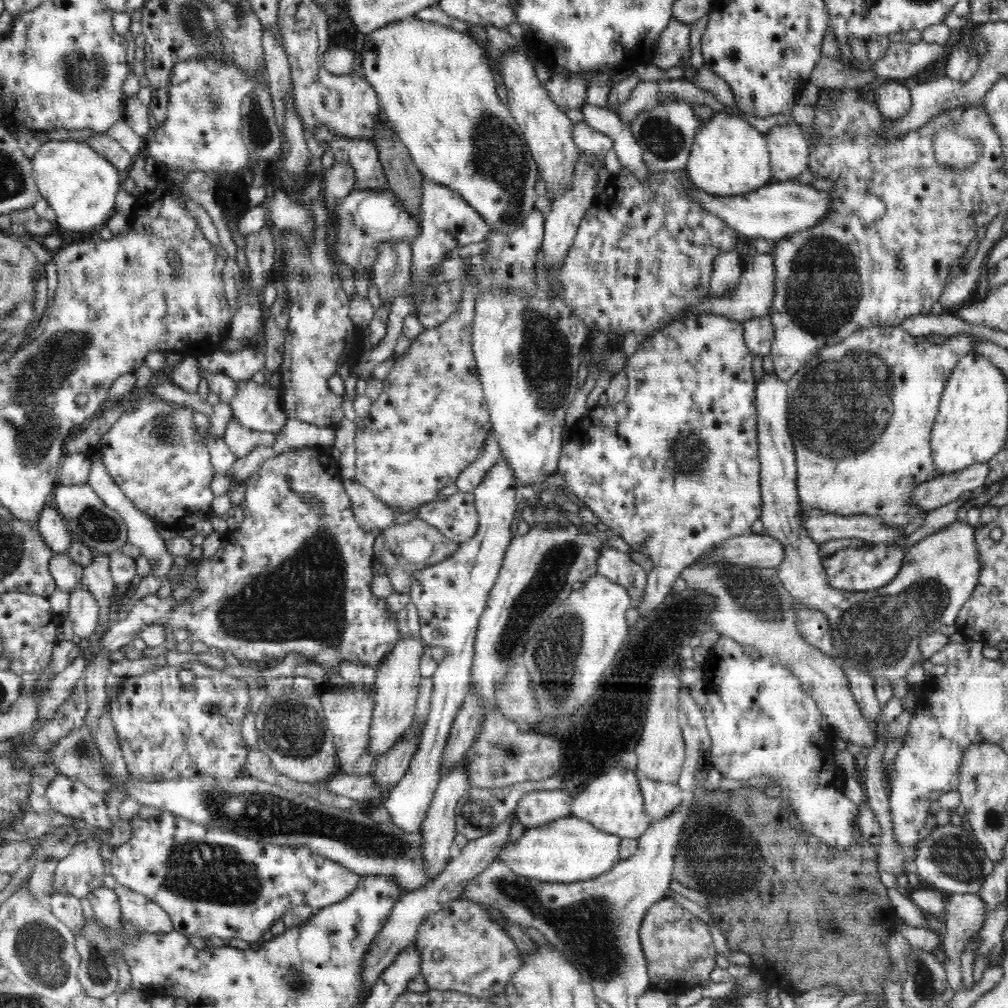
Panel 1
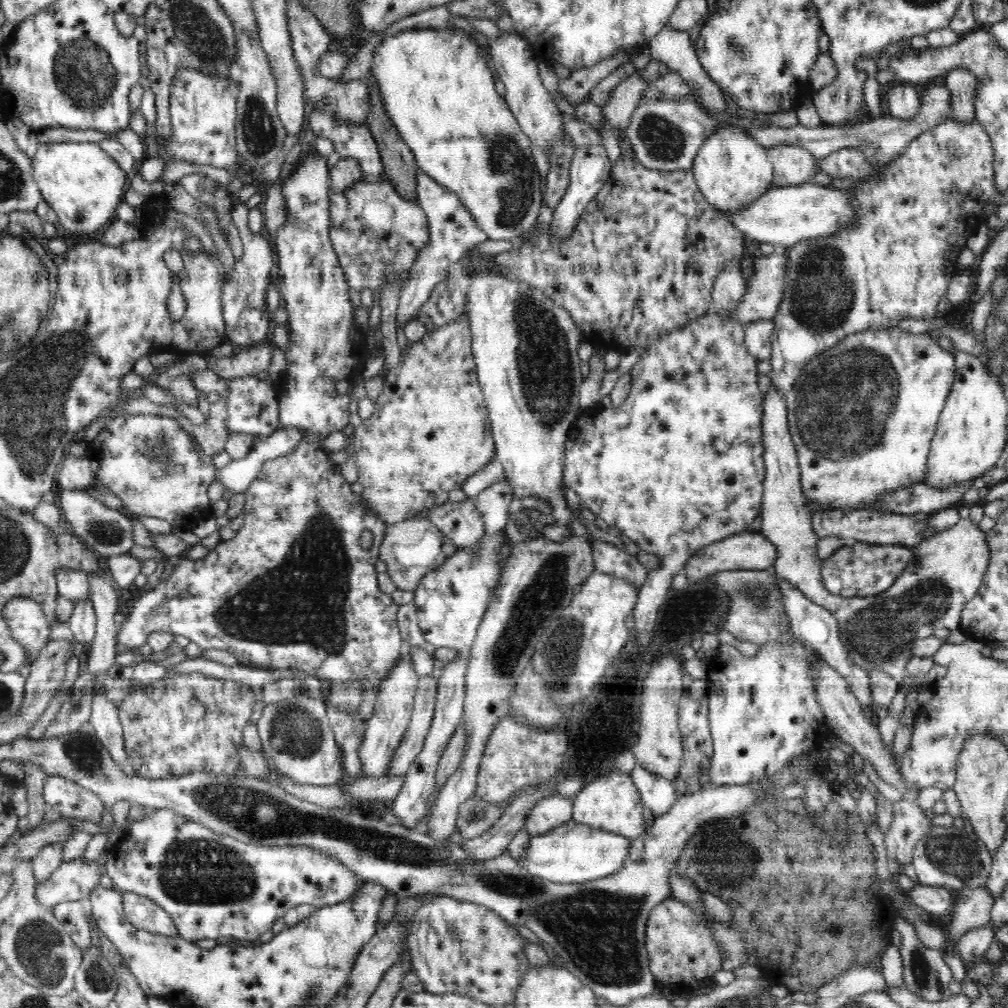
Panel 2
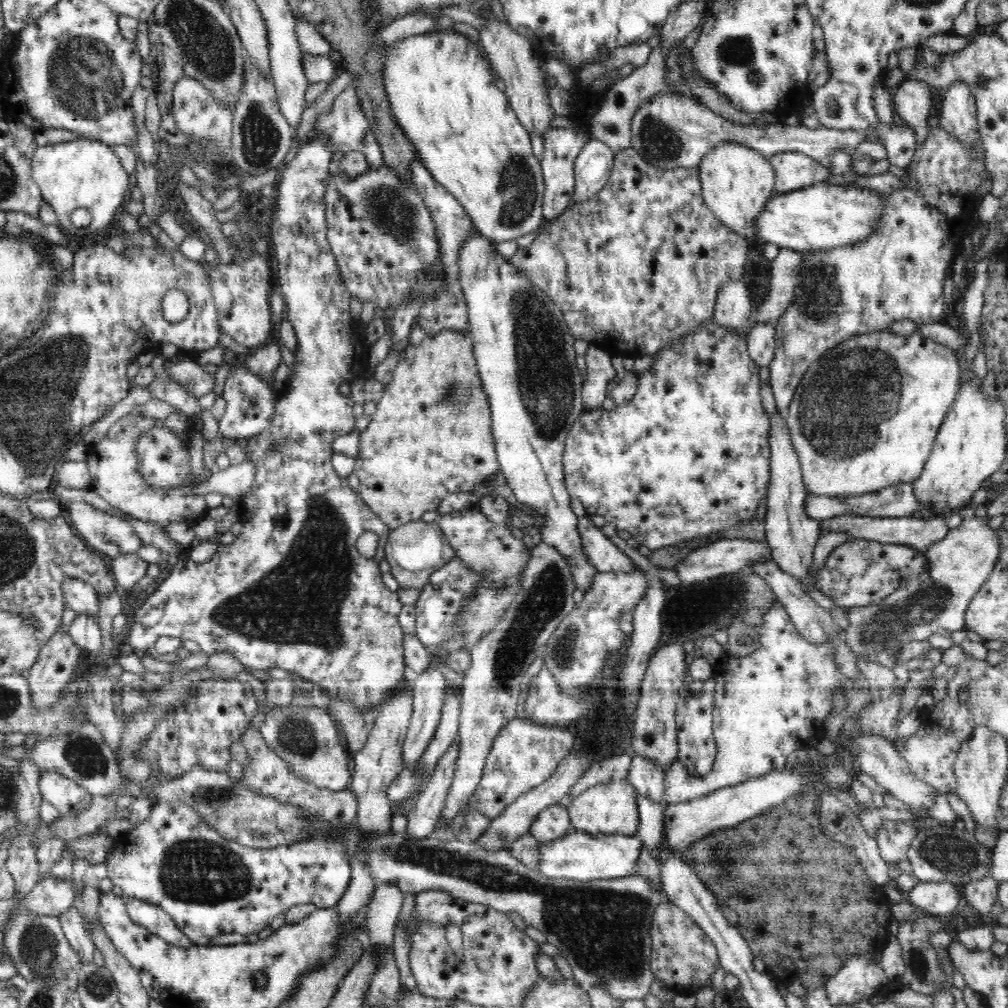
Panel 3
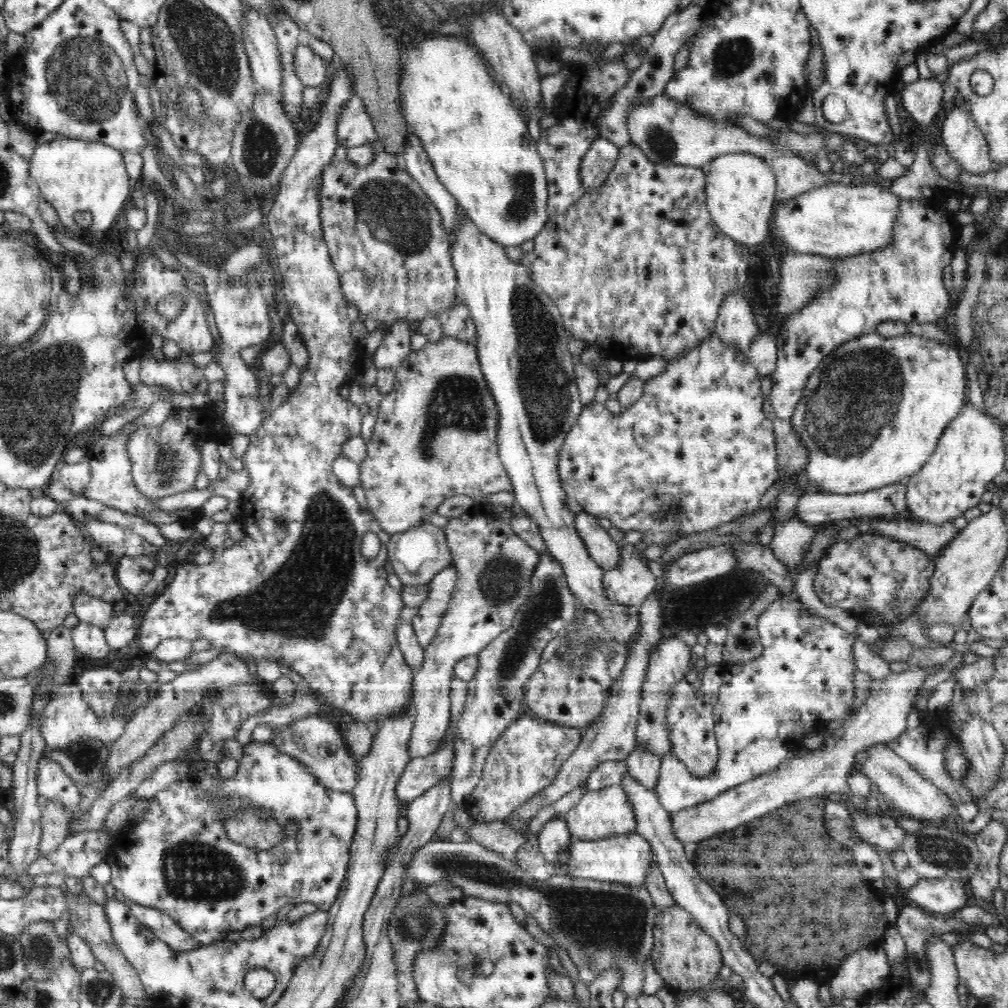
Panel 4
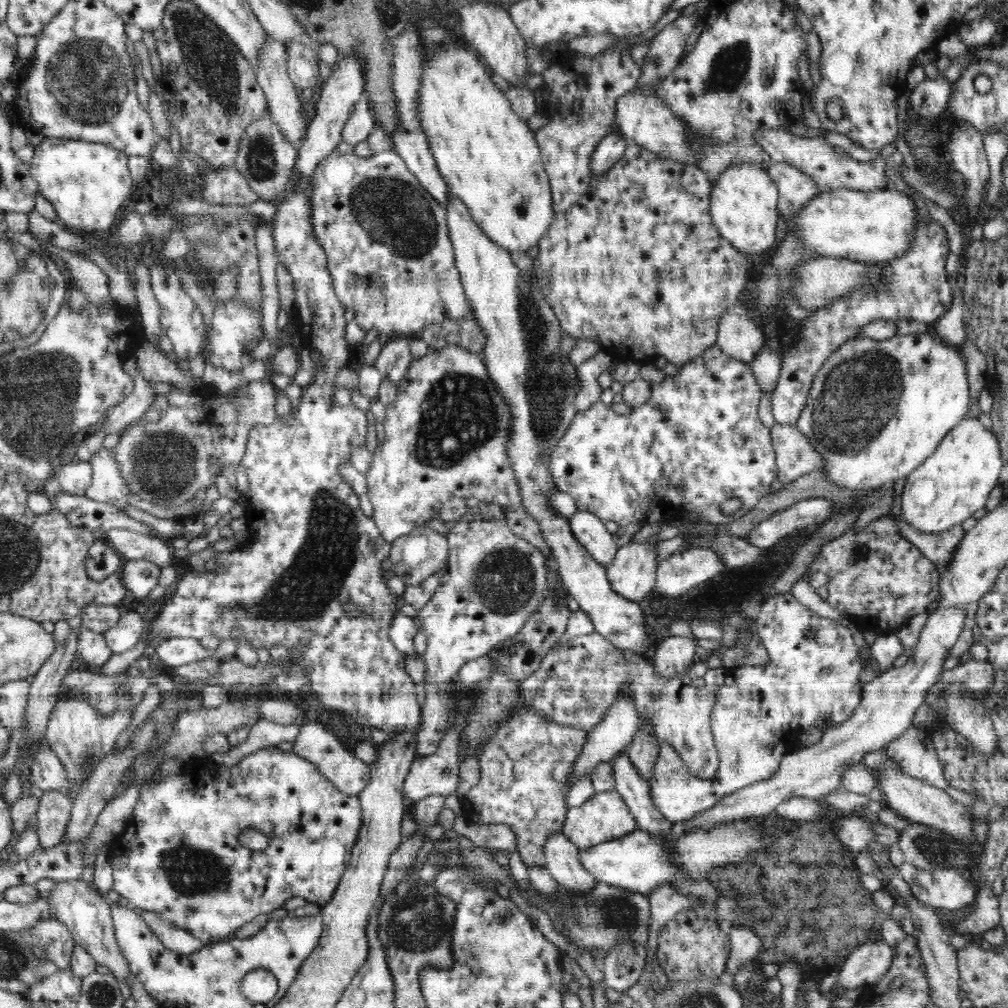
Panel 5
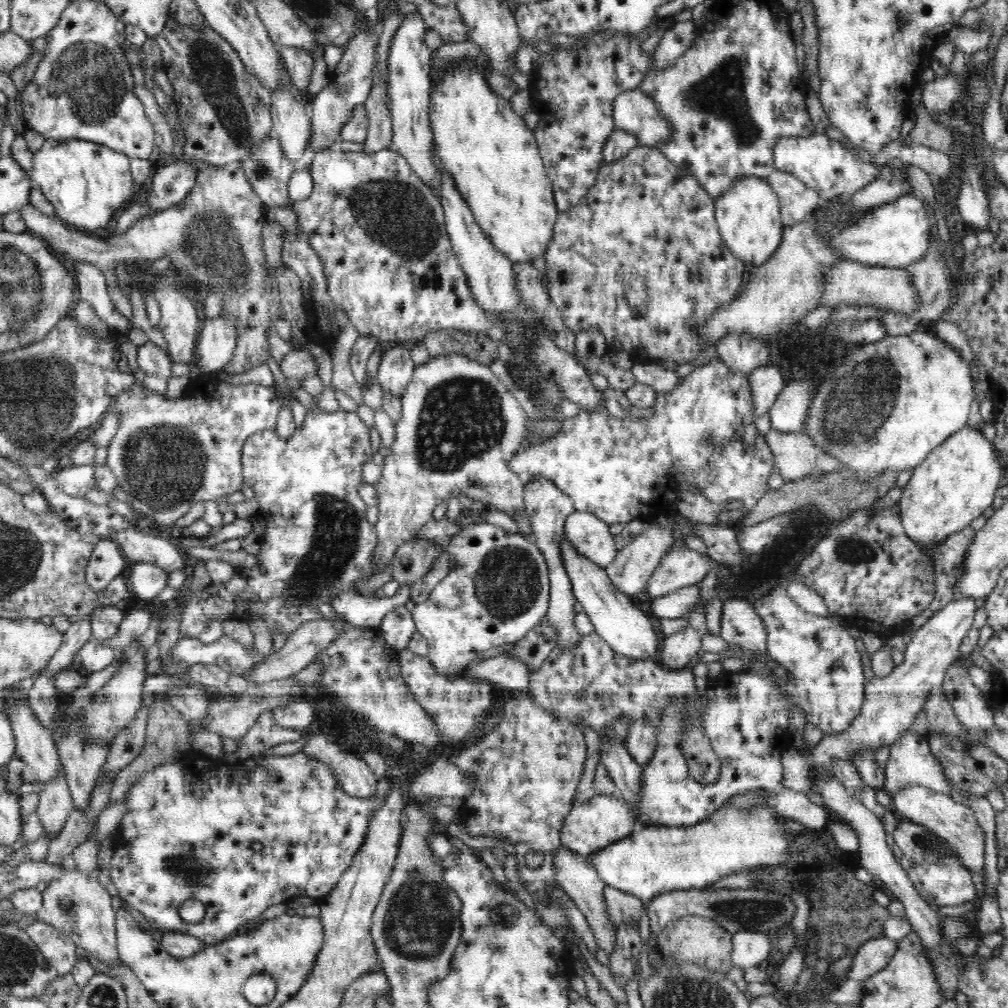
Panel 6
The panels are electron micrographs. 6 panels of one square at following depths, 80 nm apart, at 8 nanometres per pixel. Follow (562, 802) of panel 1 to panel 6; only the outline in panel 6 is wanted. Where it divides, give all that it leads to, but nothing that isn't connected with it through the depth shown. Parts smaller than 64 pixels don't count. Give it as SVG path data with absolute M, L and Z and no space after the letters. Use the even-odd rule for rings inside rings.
M561 844L553 852L553 871L556 881L567 893L567 897L572 898L583 916L586 917L600 949L608 956L612 956L612 952L616 950L616 930L613 929L614 923L610 921L610 917L606 913L608 910L606 909L606 900L604 900L606 884L598 877L597 870L589 862L584 861L580 855L576 855L576 852L569 851Z

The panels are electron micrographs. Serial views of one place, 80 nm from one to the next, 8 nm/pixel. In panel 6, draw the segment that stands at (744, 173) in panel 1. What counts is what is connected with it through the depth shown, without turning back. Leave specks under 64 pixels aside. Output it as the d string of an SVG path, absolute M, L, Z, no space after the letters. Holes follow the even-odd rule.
M744 175L723 193L724 196L715 200L715 223L726 247L744 264L752 264L752 267L763 265L779 247L786 227L781 221L776 191L767 180Z

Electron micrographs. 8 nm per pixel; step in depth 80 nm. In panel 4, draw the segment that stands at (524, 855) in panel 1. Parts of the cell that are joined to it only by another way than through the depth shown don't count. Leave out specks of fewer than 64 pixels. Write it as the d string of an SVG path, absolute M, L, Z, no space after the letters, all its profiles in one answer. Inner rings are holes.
M636 832L629 835L612 835L591 841L573 839L570 848L570 861L565 864L567 872L572 877L628 886L646 886L647 872L652 865L658 867L652 858L651 844Z

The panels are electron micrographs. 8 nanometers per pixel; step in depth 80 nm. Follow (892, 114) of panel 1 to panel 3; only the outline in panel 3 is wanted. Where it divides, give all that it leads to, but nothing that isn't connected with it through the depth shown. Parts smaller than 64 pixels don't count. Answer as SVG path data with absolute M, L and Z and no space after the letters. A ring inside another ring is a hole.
M904 80L892 96L894 114L900 116L910 125L915 134L916 147L925 141L928 131L927 118L934 112L934 106L939 103L938 94L929 84L917 80Z

